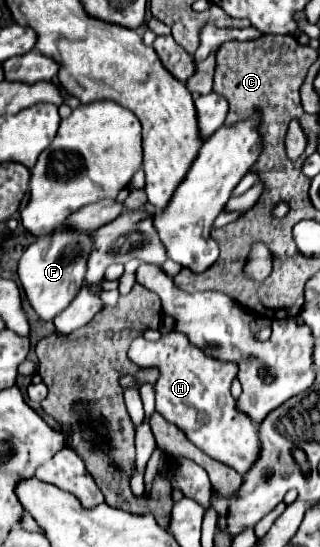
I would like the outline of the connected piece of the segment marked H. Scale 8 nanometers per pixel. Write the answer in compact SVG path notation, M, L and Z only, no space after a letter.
M167 333L155 343L139 337L131 343L127 356L139 367L159 367L161 375L154 384L157 391L155 411L169 423L183 429L191 443L213 459L233 467L241 475L247 471L247 467L251 467L251 463L255 463L255 455L259 453L259 437L255 435L253 421L249 421L249 415L237 409L231 395L231 381L237 375L233 363L207 359L203 351L191 347L183 335L175 333Z

